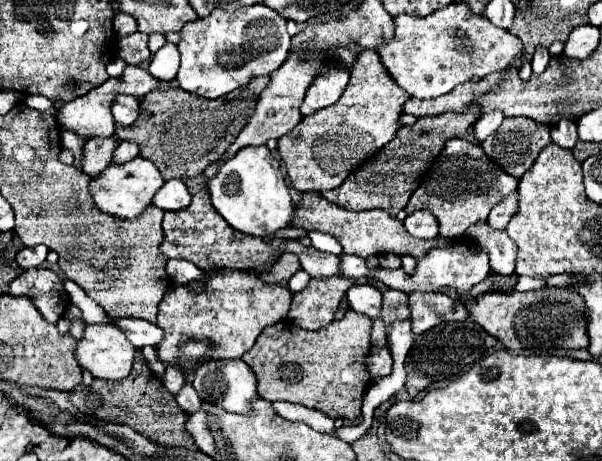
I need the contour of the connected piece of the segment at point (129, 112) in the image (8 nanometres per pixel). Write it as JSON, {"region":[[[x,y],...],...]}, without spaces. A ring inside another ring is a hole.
{"region":[[[119,95],[113,101],[113,117],[121,127],[131,127],[139,117],[139,99]]]}

